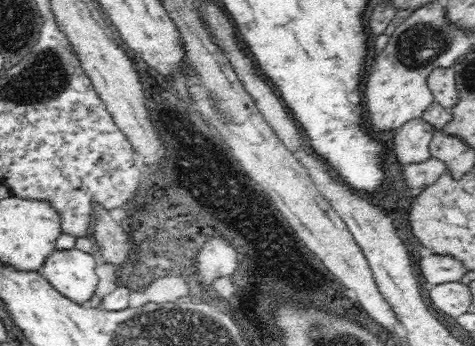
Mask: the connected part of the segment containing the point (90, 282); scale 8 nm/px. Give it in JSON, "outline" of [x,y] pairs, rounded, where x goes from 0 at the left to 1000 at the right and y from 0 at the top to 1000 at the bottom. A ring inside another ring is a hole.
{"outline":[[[160,717],[118,723],[93,757],[95,803],[139,864],[187,882],[202,841],[202,751],[194,731]]]}

